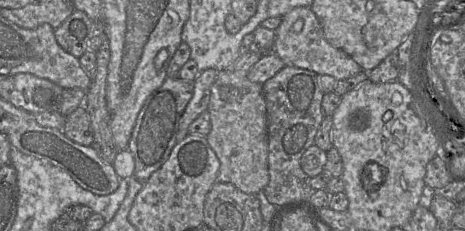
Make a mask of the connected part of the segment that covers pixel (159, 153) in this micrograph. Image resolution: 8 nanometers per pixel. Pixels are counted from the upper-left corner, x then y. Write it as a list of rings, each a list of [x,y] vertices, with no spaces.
[[[167,77],[162,85],[146,99],[134,125],[128,150],[135,161],[134,177],[145,183],[149,177],[163,166],[177,144],[180,118],[193,96],[194,82],[180,77]]]

